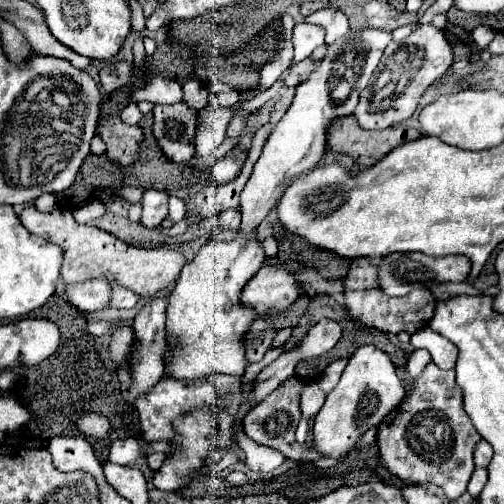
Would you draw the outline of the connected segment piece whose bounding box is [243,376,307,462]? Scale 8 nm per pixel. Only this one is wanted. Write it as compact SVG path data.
M291 376L291 380L285 380L285 384L279 384L265 400L261 400L245 418L243 418L243 430L251 440L257 444L265 444L269 448L279 450L287 458L295 462L307 462L307 448L299 442L295 442L295 428L303 418L301 412L301 392L305 388L305 382L299 376Z

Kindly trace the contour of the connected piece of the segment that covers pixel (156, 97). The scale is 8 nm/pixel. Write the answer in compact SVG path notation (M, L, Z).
M155 76L155 80L151 80L151 84L147 84L145 88L137 90L133 94L135 102L153 102L153 104L173 104L173 102L181 102L181 84L177 80L171 78L161 78Z

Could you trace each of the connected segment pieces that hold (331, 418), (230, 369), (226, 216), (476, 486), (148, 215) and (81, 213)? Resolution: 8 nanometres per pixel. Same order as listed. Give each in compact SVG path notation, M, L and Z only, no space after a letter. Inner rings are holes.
M371 344L359 346L349 358L339 384L333 388L333 392L327 394L323 408L315 416L315 448L325 456L343 456L367 428L377 426L393 408L397 408L397 404L401 404L403 398L405 388L397 376L397 368L391 358Z
M237 238L233 242L223 242L223 240L211 240L201 250L197 256L185 264L181 270L181 276L177 278L171 294L169 294L169 306L167 306L167 340L169 348L165 352L165 364L167 372L173 378L203 378L209 374L235 374L241 376L245 372L247 360L245 360L245 348L241 344L243 334L247 332L249 324L257 316L253 308L243 308L241 304L241 292L245 288L245 282L249 282L257 270L263 266L267 260L261 244L251 238Z
M225 210L219 216L221 216L223 230L239 230L239 226L241 226L241 212L239 210Z
M477 468L477 470L473 472L473 476L471 476L471 482L469 482L469 488L467 488L467 492L469 492L473 498L477 498L477 496L481 494L481 490L485 488L485 484L487 484L487 478L489 478L487 470L481 470L481 468Z
M145 190L143 194L143 214L141 214L141 224L147 228L157 228L163 218L167 216L167 200L169 194L161 190Z
M93 200L93 202L87 202L87 204L83 204L83 206L73 210L72 214L80 224L88 224L103 216L105 212L105 205L99 200Z

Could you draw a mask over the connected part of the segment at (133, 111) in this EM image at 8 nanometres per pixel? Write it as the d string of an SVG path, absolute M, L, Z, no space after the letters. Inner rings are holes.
M135 102L127 104L127 106L123 108L123 112L121 112L121 120L123 120L125 124L139 124L141 118L143 118L143 114L139 112L139 108L137 108Z

